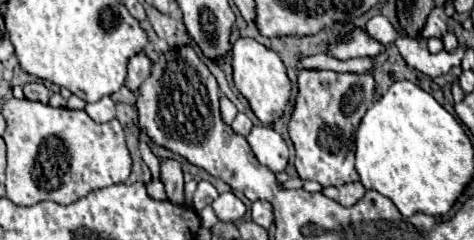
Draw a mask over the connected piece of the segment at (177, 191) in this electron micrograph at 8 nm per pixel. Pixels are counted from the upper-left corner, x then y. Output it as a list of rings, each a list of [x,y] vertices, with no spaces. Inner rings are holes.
[[[172,158],[164,160],[164,162],[160,164],[160,176],[162,176],[162,182],[164,182],[164,186],[166,186],[166,194],[168,194],[168,200],[170,200],[170,202],[174,202],[174,204],[184,204],[184,206],[188,206],[188,204],[184,202],[184,196],[182,196],[182,190],[184,190],[182,164],[180,164],[178,160],[172,160]]]

